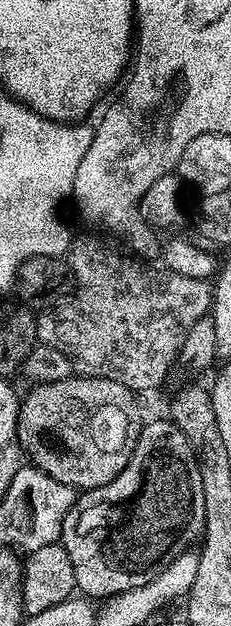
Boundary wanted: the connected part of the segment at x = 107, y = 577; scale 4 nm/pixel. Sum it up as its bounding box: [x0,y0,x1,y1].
[61,418,205,598]

